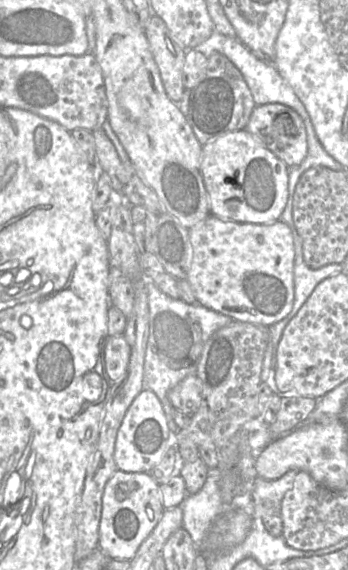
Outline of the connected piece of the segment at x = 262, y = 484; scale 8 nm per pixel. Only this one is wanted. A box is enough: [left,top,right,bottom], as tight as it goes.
[251,469,300,513]

